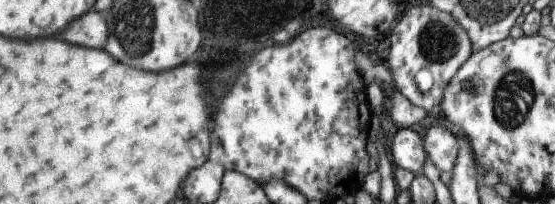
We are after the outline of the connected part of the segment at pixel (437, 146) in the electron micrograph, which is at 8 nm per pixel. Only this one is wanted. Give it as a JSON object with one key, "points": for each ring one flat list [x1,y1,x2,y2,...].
{"points":[[442,121,437,126,425,129,424,146,431,162,440,172,449,172,459,154,459,142,453,132]]}

